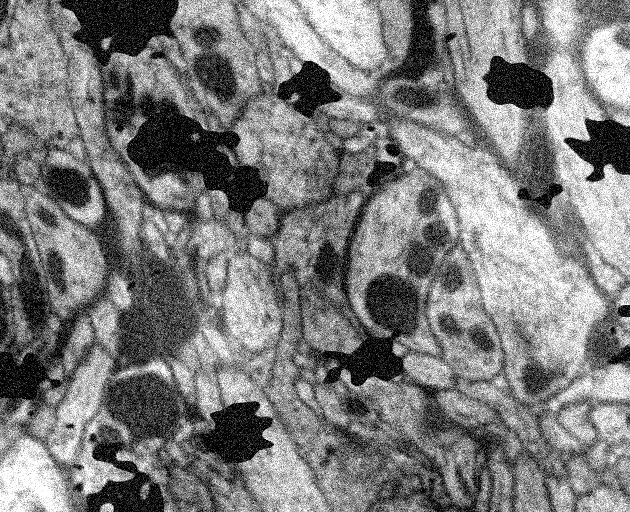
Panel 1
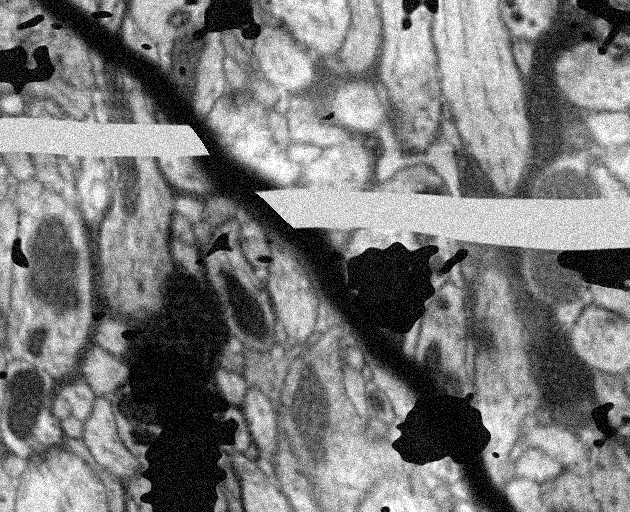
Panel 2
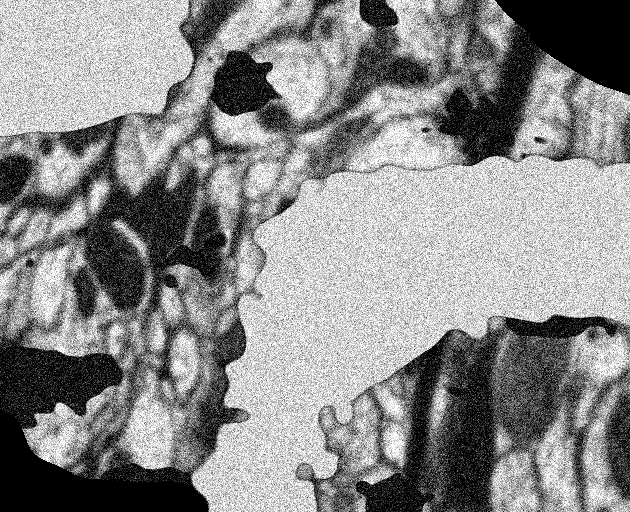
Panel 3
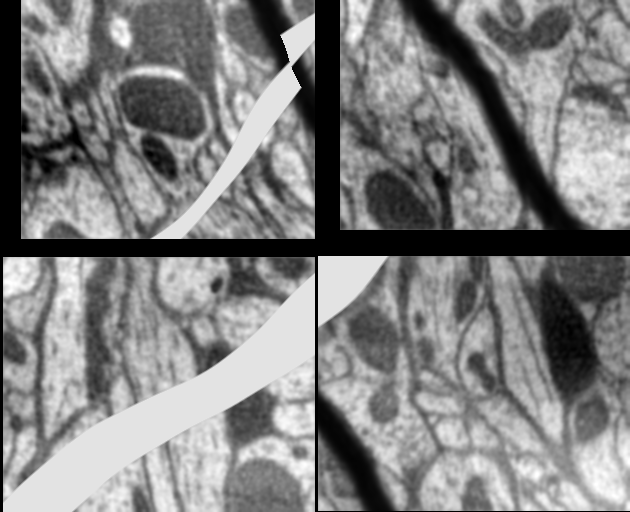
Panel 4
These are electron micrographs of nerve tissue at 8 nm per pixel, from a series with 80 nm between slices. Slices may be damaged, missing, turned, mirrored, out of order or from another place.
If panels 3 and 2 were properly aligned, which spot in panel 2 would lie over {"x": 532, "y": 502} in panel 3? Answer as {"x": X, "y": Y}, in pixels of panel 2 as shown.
{"x": 620, "y": 332}

